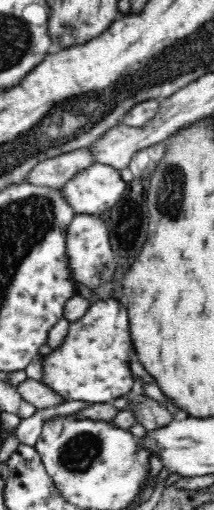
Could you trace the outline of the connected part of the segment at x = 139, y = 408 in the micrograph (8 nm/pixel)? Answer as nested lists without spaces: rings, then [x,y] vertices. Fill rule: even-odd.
[[[133,391],[129,393],[129,399],[133,399],[131,408],[128,410],[134,414],[137,422],[149,432],[155,432],[171,423],[172,415],[165,406],[161,406],[157,400],[145,397],[145,395],[135,395]]]

